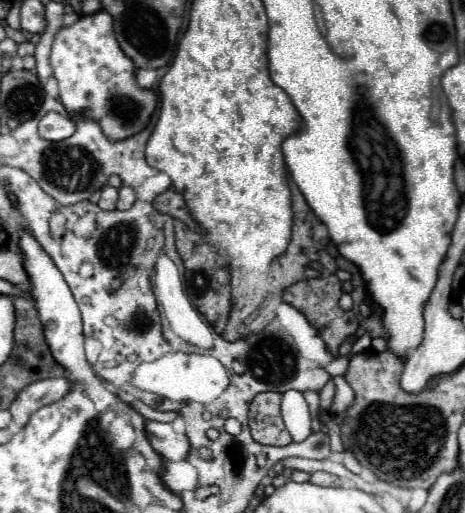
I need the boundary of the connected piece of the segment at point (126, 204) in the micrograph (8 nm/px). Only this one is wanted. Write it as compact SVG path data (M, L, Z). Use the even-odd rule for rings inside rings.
M122 185L120 187L120 197L118 197L118 209L122 209L122 211L130 209L134 205L134 201L136 201L136 191L132 187Z

